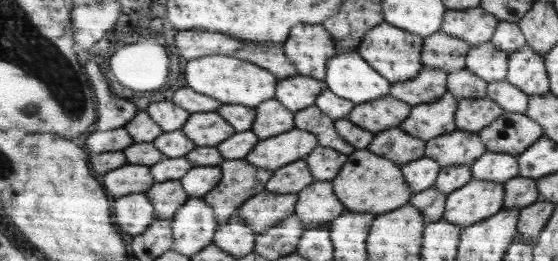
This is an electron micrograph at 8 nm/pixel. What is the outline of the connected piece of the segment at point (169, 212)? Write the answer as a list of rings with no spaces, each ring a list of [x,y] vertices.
[[[178,179],[156,183],[145,192],[145,195],[154,207],[156,220],[171,220],[177,209],[190,198]]]

